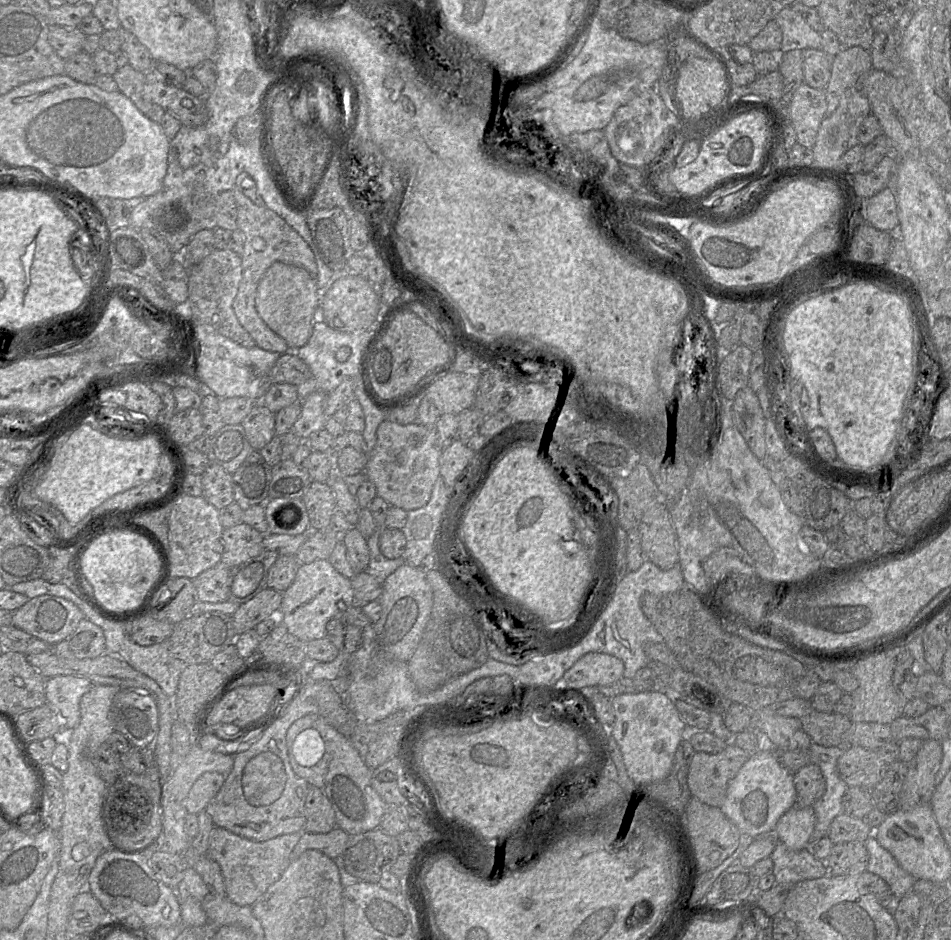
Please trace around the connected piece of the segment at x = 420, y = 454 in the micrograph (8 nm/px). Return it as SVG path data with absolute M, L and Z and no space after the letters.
M385 419L377 428L377 440L368 456L365 473L367 479L376 487L377 495L386 500L390 506L411 511L425 506L431 498L434 484L440 477L439 458L442 450L437 447L437 434L434 425L423 425L414 422L401 425Z

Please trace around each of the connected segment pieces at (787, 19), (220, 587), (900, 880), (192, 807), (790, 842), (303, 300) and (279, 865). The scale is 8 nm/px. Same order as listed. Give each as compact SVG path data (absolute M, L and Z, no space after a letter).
M785 7L774 18L782 32L780 52L822 49L821 34L816 32L791 7Z
M219 562L192 579L198 601L218 603L228 600L230 567Z
M874 834L864 843L869 852L866 871L881 877L896 899L910 893L916 879L899 865L887 849L881 846Z
M205 772L191 787L184 806L189 814L198 814L206 809L208 803L221 789L225 775L218 772Z
M794 806L780 817L774 835L788 849L802 850L810 846L815 823L813 807Z
M282 262L273 263L261 278L256 291L255 306L259 316L295 351L307 344L318 317L320 290L309 272Z
M215 826L207 855L221 868L228 899L239 906L252 906L289 866L290 854L300 838L301 833L290 833L257 842Z

